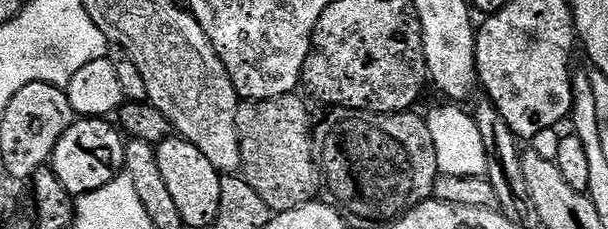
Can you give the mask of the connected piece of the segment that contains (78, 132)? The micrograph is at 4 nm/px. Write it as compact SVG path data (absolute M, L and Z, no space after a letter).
M77 118L59 138L53 151L51 167L55 178L63 182L69 195L76 198L107 186L116 176L122 175L125 166L126 137L116 123L105 118Z

